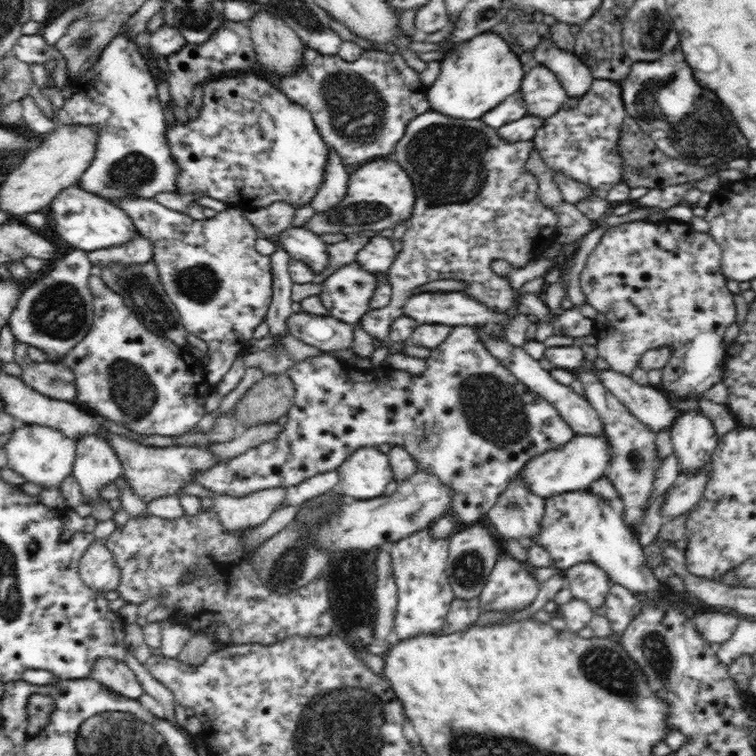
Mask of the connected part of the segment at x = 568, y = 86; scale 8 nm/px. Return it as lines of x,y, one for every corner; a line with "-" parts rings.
540,38
533,58
546,69
554,72
569,98
582,98
595,79
576,54
566,53
555,47
551,39

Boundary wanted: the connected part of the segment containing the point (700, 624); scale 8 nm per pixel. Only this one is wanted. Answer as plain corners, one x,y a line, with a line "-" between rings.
706,611
693,615
695,627
701,637
712,647
724,644
734,634
740,622
738,613

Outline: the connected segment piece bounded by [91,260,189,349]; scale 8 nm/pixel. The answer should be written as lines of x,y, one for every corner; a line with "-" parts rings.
153,260
146,262
146,264
117,264
117,262
112,262
112,264
102,266
102,268
92,265
91,274
101,278
112,291
120,293
124,303
136,313
136,316
142,318
148,331
157,332
174,344
187,349
189,345
186,336
189,332
184,328
175,304
167,297

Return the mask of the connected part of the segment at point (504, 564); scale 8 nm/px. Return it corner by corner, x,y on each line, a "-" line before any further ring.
499,554
479,594
481,612
524,610
536,600
540,583
522,563
513,556

